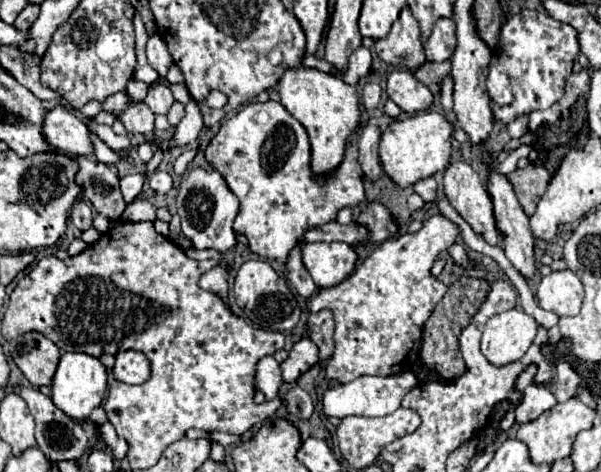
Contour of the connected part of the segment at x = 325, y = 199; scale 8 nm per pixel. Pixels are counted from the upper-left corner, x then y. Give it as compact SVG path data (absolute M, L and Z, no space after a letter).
M269 100L265 104L251 102L243 106L235 116L231 116L221 126L221 130L209 142L203 154L205 160L211 164L211 168L215 168L225 178L229 190L241 202L233 230L249 240L251 252L259 254L261 258L285 262L289 252L297 246L297 238L301 238L301 234L307 228L333 222L341 208L357 208L367 200L365 174L357 162L357 142L359 142L359 132L349 136L343 162L329 174L315 176L311 172L311 144L305 126L297 118L293 118L279 102Z

